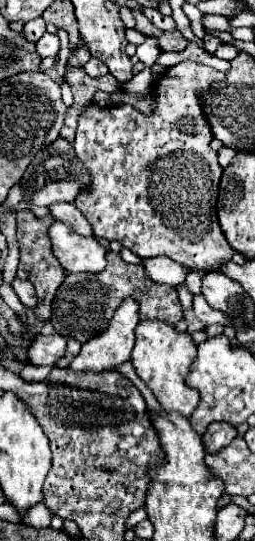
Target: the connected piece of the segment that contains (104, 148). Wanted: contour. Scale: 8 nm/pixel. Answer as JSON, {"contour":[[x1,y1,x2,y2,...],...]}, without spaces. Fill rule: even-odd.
{"contour":[[181,61,173,67,169,67,165,71,165,75,157,77,157,81,153,83,153,95,157,95,157,103,151,115,141,115,141,111,137,111,135,107,129,105,107,105,107,107,99,107,99,105,87,105,81,119,79,119,79,127,77,127,77,135,75,135,75,153,77,159,81,161,81,165,89,171,91,175,91,185,81,189,81,195,77,195,75,199,75,207,87,217,87,221,93,225,93,231,97,237,103,237,107,241,119,241,123,247,131,249,135,255,139,257,157,257,157,255,167,255,173,261,177,261,179,265,191,269,191,271,217,271,219,265,225,265,227,261,231,261,231,257,235,255,233,247,227,243,221,227,219,227,219,219,217,219,217,191,219,191,219,181,223,175,223,167,217,161,217,151,211,149,211,141,213,141,213,131,209,127,207,115,203,111,203,103,201,103,201,91,207,91,207,87,213,87,213,83,217,81,225,81,225,75,213,67,205,67,201,63,193,63,193,61]]}

